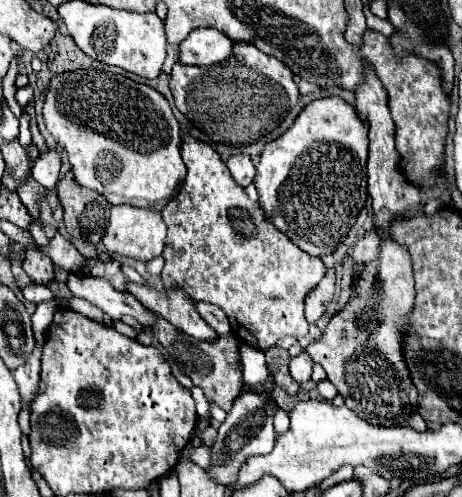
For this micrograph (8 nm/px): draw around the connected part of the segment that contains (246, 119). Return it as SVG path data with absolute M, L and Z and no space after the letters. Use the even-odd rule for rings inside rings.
M244 41L234 43L232 57L220 61L218 65L186 67L174 63L170 77L172 77L170 91L180 113L188 117L192 125L198 127L202 133L206 133L212 141L232 147L244 147L248 143L262 139L264 135L274 131L298 103L298 85L294 81L292 69L288 69L288 65L284 65L276 57L266 55L260 49L256 49L252 43L244 43Z

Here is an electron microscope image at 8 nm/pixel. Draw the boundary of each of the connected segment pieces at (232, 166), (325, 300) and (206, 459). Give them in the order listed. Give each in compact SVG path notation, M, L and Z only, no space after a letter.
M238 153L238 155L230 155L226 159L226 165L234 177L234 181L242 187L250 185L252 179L254 179L254 163L250 159L250 155L246 153Z
M328 269L324 279L306 297L306 321L316 323L324 315L332 299L334 299L334 269Z
M194 447L194 449L190 451L190 457L192 457L192 461L194 461L196 465L206 467L206 465L210 463L210 449L208 449L208 447Z

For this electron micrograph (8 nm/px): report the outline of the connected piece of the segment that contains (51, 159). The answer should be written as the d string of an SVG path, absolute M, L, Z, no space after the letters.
M48 149L46 153L40 153L40 157L36 159L36 163L32 167L32 175L46 189L54 189L56 183L58 183L60 165L62 165L60 153L54 151L54 149Z

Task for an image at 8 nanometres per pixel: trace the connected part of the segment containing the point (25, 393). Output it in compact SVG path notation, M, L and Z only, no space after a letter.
M36 347L32 355L14 371L14 381L20 391L20 399L24 407L30 407L32 397L36 397L36 385L40 383L40 349Z

